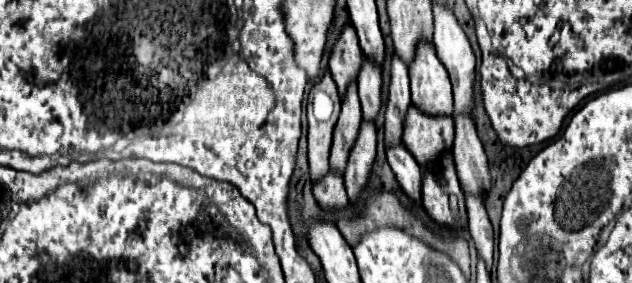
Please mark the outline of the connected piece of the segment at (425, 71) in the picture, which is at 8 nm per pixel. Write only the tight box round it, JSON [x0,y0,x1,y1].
[410,42,452,116]

